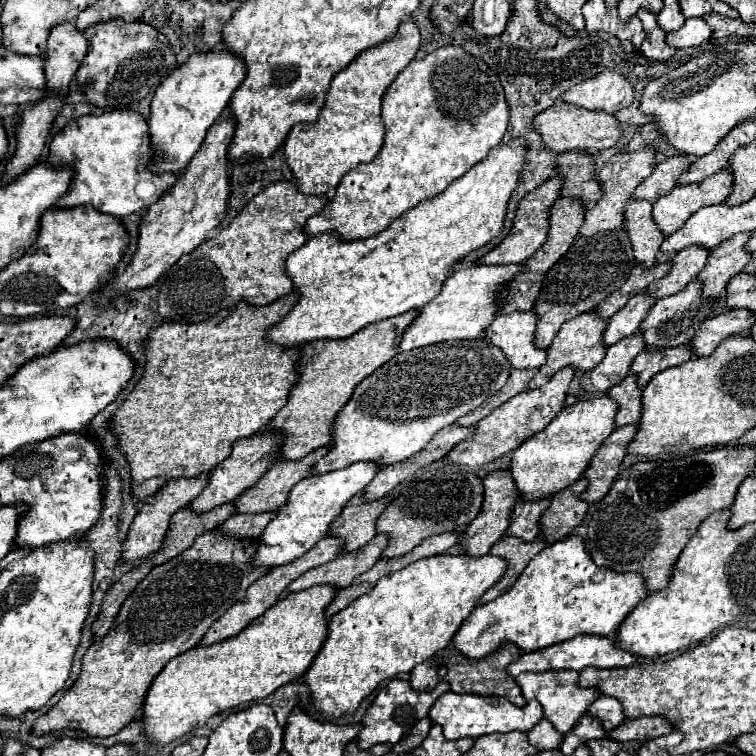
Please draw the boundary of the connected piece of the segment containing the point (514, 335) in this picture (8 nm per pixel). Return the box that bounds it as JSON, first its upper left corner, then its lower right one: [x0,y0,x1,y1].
[481,312,547,368]

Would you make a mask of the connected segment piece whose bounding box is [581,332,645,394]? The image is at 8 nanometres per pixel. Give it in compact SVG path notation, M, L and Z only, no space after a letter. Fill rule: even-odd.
M641 332L623 338L621 342L607 348L605 358L581 378L581 388L585 392L607 392L615 384L619 384L627 374L633 358L645 350Z

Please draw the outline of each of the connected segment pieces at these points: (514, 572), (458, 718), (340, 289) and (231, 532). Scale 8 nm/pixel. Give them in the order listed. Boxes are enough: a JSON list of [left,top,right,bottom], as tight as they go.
[[477,536,545,606],[429,692,543,740],[267,140,525,348],[217,514,273,540]]

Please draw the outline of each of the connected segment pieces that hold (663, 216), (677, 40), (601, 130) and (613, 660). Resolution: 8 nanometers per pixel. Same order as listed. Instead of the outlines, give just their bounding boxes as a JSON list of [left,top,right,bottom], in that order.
[[653,170,731,236],[665,18,711,50],[533,102,621,154],[507,636,635,676]]

